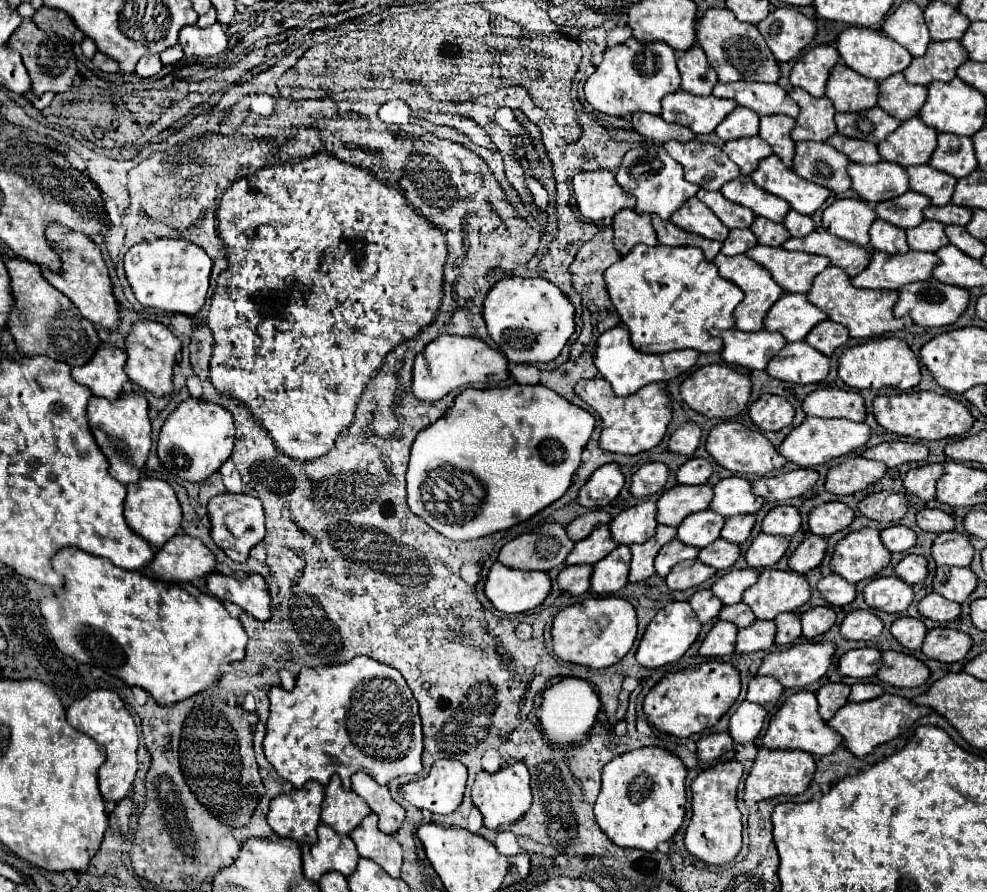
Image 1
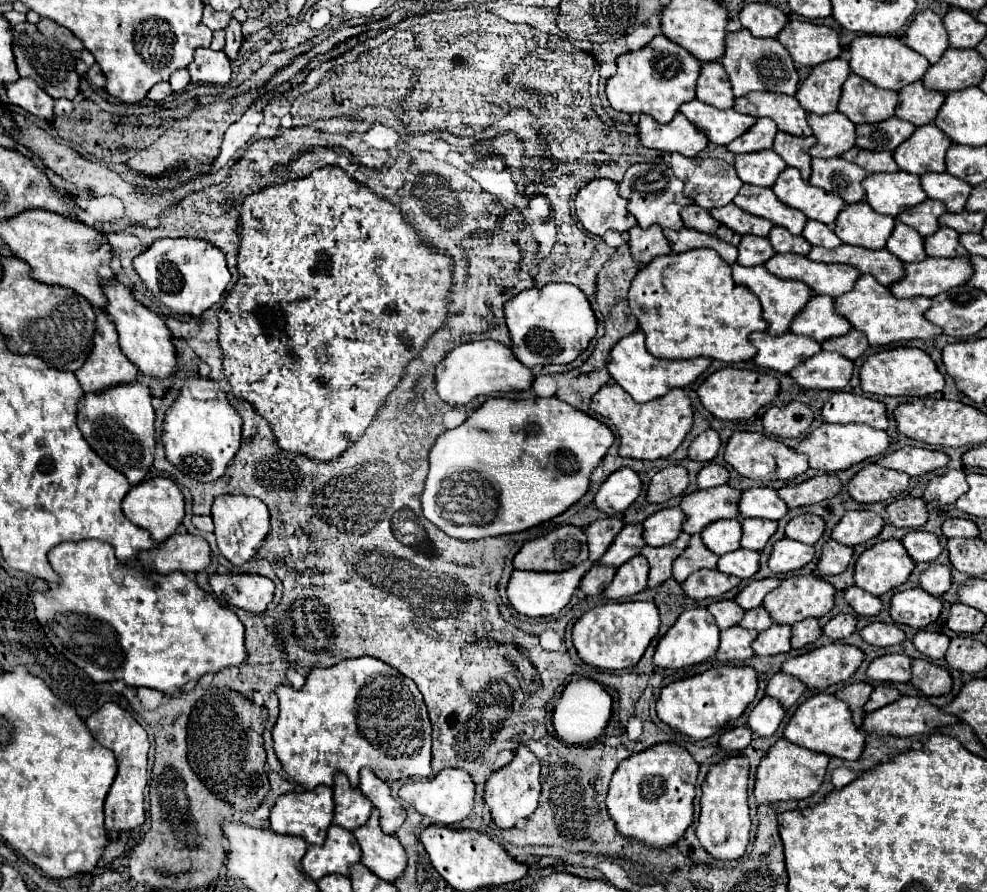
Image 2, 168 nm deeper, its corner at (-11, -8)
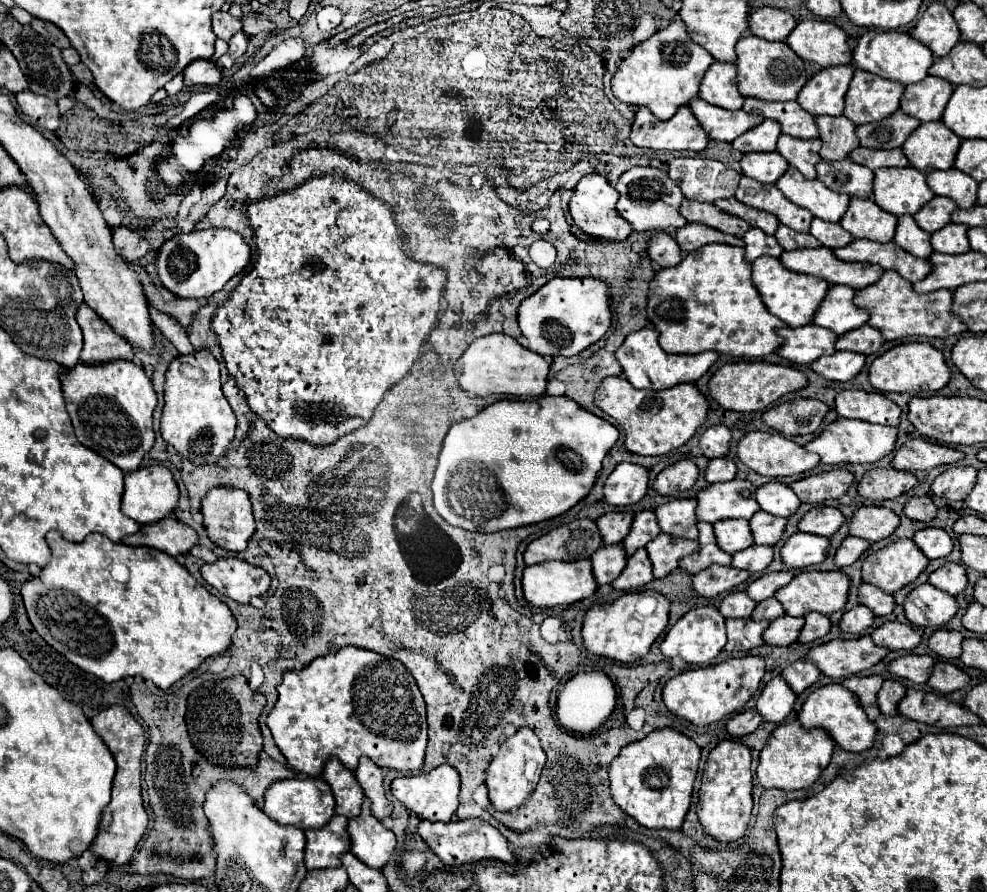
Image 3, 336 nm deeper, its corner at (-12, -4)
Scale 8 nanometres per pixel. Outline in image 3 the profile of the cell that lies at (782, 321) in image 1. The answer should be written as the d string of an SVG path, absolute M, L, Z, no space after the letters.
M831 286L819 308L815 310L813 324L827 328L835 334L845 334L867 322L867 312L859 310L851 300L855 292L849 286Z

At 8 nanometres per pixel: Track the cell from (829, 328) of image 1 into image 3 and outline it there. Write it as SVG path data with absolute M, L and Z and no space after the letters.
M861 326L857 330L851 330L843 336L837 338L835 348L837 350L851 350L851 352L861 352L861 354L873 354L879 352L879 348L883 346L883 336L879 334L879 330L871 328L871 326Z

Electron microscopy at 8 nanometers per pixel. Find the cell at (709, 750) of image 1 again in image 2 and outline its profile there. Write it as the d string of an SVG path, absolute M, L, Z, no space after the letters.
M748 726L732 728L732 730L728 730L728 732L720 738L720 746L722 746L724 750L730 750L730 752L744 750L750 742L752 742L752 732L750 732Z

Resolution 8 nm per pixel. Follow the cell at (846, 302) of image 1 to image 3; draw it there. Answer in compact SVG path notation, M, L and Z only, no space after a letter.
M885 270L881 278L859 290L853 298L853 304L869 312L869 326L881 330L885 340L899 340L905 336L929 336L929 338L947 338L951 334L961 334L967 330L957 316L951 314L951 290L935 290L931 294L915 294L911 284L903 280L895 270Z

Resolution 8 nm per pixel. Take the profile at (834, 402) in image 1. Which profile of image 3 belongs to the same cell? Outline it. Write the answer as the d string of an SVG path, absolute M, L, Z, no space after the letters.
M843 390L835 398L835 412L843 418L857 418L873 424L897 426L901 408L879 392Z

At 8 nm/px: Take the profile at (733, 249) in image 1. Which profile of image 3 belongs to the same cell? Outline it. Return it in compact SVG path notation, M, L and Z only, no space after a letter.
M749 228L747 234L743 236L745 240L745 260L753 262L759 256L773 256L779 258L781 256L781 246L777 244L775 236L767 236L763 230L759 228Z

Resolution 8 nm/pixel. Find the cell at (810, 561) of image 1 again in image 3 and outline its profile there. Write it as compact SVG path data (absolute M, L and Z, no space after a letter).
M847 536L837 554L835 554L835 566L837 568L845 568L845 566L851 566L867 548L871 546L871 542L863 540L863 538L855 538L855 536Z

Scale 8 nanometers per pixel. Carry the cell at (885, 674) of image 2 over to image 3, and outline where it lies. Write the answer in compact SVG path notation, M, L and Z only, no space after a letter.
M905 654L905 656L899 656L899 658L891 660L887 664L887 672L897 676L897 678L911 680L915 684L925 684L929 674L931 674L931 666L933 664L935 664L935 660L931 656Z

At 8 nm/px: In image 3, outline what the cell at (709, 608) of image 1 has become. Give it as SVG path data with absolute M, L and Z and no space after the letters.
M733 592L721 600L717 610L723 618L749 618L755 602L745 592Z

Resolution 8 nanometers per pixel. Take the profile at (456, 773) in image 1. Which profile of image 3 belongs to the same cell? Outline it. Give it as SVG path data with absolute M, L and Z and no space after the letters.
M443 764L435 770L431 770L429 774L395 778L391 784L391 794L423 820L449 822L459 806L459 788L461 788L461 776L457 774L457 770L449 764Z

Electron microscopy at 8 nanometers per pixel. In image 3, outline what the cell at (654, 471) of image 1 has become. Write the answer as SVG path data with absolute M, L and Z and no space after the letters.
M683 458L679 462L667 466L665 470L661 470L655 478L653 488L661 496L675 496L683 490L689 490L695 484L697 476L699 476L697 466L689 458Z

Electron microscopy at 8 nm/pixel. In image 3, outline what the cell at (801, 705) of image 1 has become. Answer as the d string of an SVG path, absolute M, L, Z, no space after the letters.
M827 684L823 688L813 690L807 696L797 720L805 730L813 730L813 728L825 730L837 746L841 746L843 750L849 750L849 752L869 750L875 742L875 732L877 732L875 724L867 720L867 714L855 700L855 696L841 684Z

